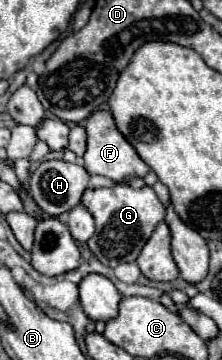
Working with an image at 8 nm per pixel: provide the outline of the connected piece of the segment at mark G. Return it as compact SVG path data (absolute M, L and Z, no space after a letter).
M116 184L114 188L86 188L80 202L86 204L86 210L96 222L96 232L88 240L88 248L104 266L112 268L120 262L134 262L156 224L166 216L164 204L150 186L142 186L138 190L122 184Z

